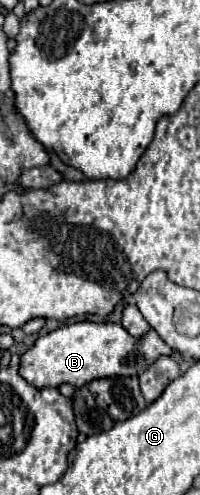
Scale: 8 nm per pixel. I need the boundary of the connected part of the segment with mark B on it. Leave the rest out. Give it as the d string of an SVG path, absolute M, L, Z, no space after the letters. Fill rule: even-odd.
M80 321L38 337L38 341L20 359L20 375L36 387L58 387L62 383L82 387L100 377L140 375L160 355L172 355L172 349L152 329L144 337L136 339L128 335L120 323Z

